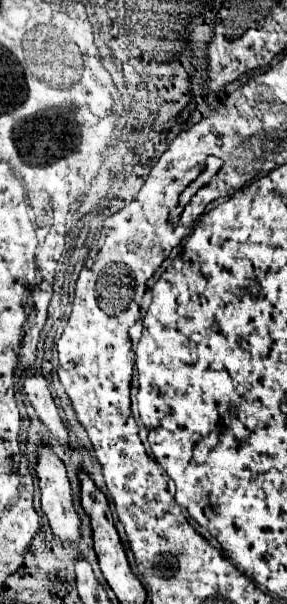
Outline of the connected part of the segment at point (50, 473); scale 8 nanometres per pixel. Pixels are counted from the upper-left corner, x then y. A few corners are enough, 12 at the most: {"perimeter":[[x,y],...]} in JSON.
{"perimeter":[[41,448],[41,508],[65,544],[81,540],[81,518],[65,466]]}

